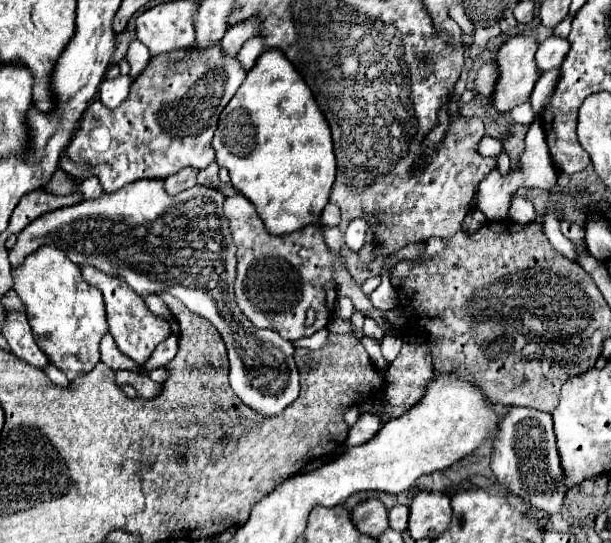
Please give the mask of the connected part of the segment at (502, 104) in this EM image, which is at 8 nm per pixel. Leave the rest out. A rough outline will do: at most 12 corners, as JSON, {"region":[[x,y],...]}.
{"region":[[530,35],[498,53],[492,103],[500,113],[526,103],[538,81]]}

